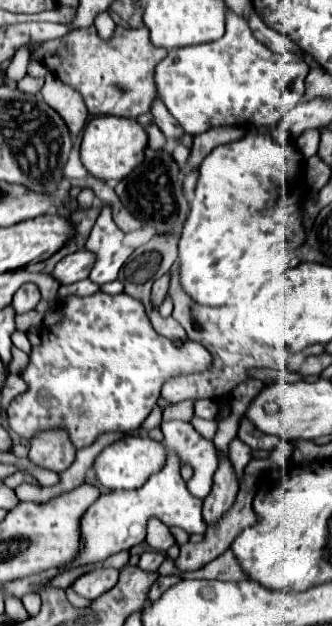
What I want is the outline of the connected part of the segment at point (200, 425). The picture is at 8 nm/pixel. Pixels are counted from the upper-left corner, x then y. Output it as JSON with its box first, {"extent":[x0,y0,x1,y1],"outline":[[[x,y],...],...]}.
{"extent":[192,417,216,439],"outline":[[[192,417],[192,427],[206,439],[212,439],[214,433],[216,433],[216,421],[208,421],[208,419],[200,419],[200,417]]]}

